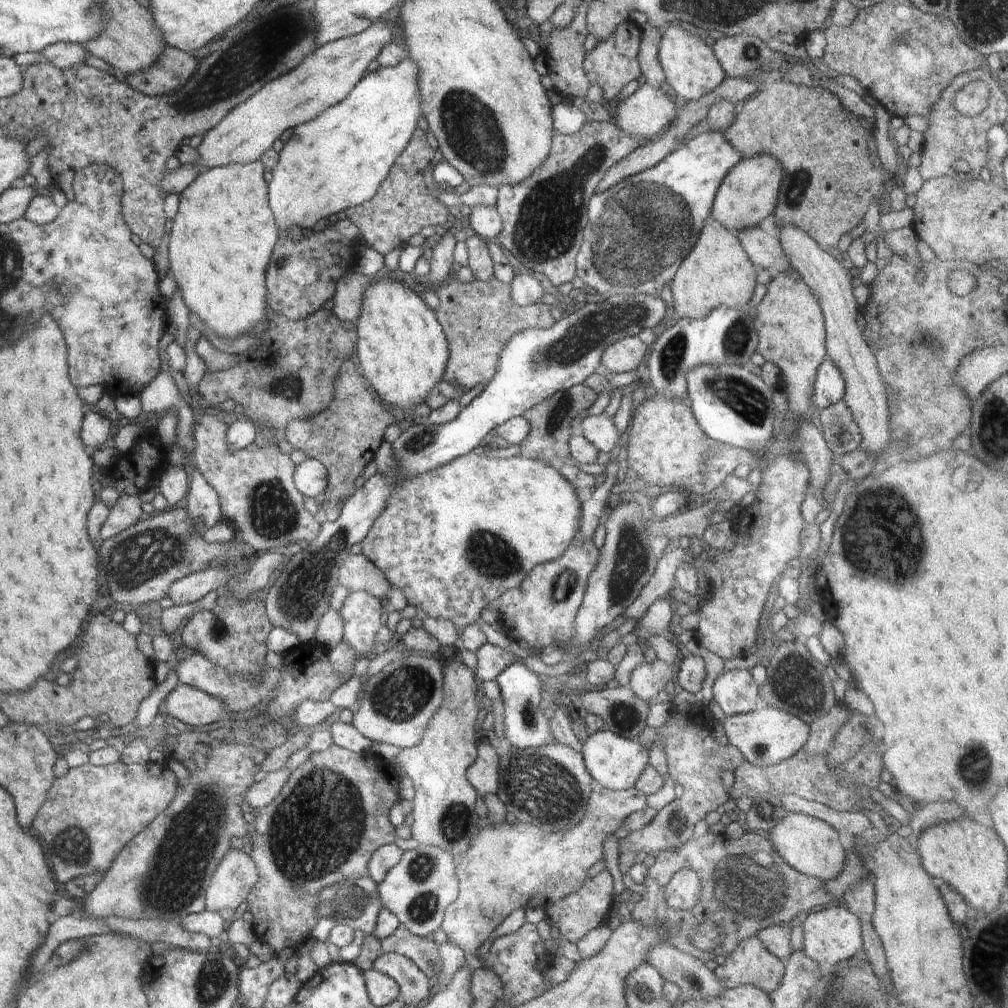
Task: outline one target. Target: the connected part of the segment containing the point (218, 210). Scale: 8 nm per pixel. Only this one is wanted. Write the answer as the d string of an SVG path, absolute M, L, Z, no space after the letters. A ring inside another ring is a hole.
M261 160L248 164L227 164L200 171L194 182L178 196L179 206L169 238L170 270L175 276L184 304L204 322L206 328L224 338L252 335L258 322L270 318L266 304L266 269L278 242L279 230L270 203Z

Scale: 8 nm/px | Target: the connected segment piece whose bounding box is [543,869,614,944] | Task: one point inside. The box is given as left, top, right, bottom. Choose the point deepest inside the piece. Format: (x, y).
(575, 915)

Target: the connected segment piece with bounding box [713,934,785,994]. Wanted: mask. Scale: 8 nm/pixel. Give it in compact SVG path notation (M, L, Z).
M756 934L739 942L732 956L713 973L724 989L751 984L762 988L764 994L772 994L782 982L785 964L766 950Z

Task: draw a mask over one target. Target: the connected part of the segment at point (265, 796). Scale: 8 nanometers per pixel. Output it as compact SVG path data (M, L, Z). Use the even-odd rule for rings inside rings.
M284 765L280 770L266 774L264 780L255 782L250 788L246 788L243 803L245 808L262 809L268 806L280 794L280 790L282 790L284 782L288 780L288 776L290 776L290 768Z

